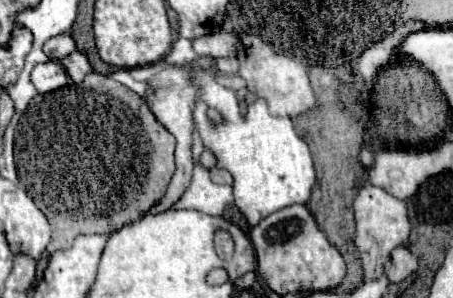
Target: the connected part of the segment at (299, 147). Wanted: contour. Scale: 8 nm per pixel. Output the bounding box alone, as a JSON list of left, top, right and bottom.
[199,79,315,227]

